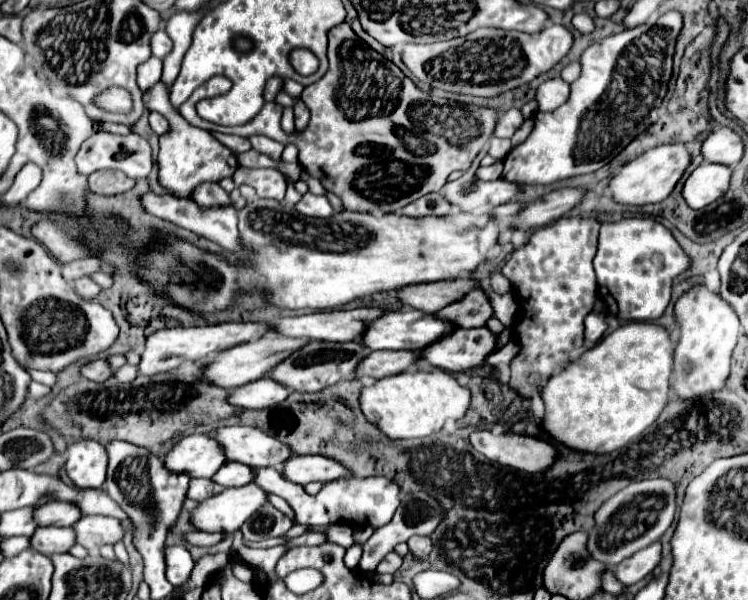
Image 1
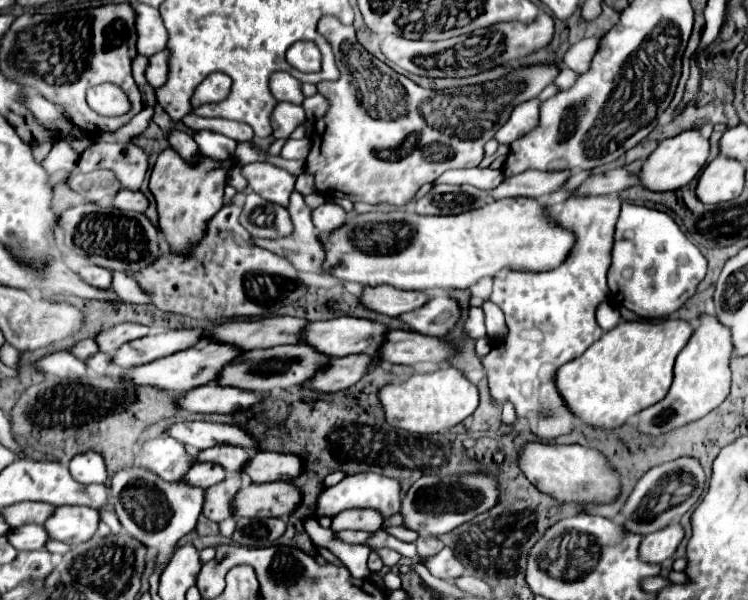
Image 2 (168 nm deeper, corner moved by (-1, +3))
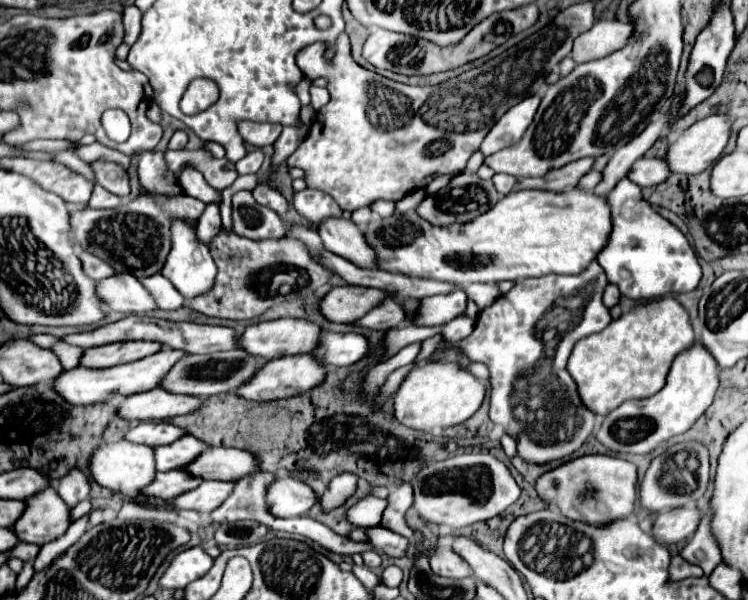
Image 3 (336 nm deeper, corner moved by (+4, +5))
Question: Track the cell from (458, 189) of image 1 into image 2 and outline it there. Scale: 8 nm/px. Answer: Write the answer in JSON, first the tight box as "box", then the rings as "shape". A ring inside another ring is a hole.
{"box":[489,170,569,200],"shape":[[[529,170],[529,172],[521,172],[517,176],[505,178],[497,188],[489,190],[489,194],[497,200],[497,198],[517,198],[517,196],[525,196],[525,198],[539,198],[545,194],[551,194],[555,190],[559,190],[565,180],[567,180],[569,172],[537,172],[537,170]]]}

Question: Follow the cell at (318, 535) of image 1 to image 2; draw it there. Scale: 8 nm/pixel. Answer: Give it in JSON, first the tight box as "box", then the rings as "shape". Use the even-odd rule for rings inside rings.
{"box":[337,530,371,544],"shape":[[[351,530],[337,534],[337,538],[349,542],[349,544],[365,544],[365,540],[367,540],[369,536],[371,536],[369,532],[351,532]]]}

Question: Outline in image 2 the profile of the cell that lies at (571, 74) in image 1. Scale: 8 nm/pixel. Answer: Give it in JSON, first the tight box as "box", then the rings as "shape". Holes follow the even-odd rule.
{"box":[563,38,599,74],"shape":[[[583,38],[581,42],[573,44],[567,50],[567,54],[563,56],[563,64],[567,68],[571,68],[575,74],[587,72],[589,64],[591,64],[591,58],[597,52],[597,44],[599,44],[599,38]]]}

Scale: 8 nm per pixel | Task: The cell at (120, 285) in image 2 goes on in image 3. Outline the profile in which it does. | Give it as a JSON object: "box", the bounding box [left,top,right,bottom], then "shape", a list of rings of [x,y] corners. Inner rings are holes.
{"box":[142,274,184,310],"shape":[[[162,274],[146,278],[146,280],[142,280],[142,284],[148,288],[148,292],[152,292],[154,300],[158,302],[158,308],[162,308],[162,310],[178,310],[178,308],[184,306],[184,296]]]}

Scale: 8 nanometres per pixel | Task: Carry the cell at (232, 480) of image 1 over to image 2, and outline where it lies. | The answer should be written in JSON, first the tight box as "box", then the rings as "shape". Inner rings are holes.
{"box":[185,464,225,488],"shape":[[[197,464],[193,466],[187,474],[185,474],[185,482],[193,484],[193,486],[199,486],[199,488],[209,488],[217,482],[221,482],[225,478],[225,468],[219,466],[219,464]]]}

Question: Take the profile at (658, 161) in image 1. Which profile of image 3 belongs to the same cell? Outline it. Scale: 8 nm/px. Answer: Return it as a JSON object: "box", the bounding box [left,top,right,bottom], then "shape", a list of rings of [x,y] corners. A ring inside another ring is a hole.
{"box":[666,114,732,174],"shape":[[[714,114],[692,124],[678,142],[670,144],[666,160],[672,172],[700,174],[710,168],[724,152],[732,130],[728,114]]]}

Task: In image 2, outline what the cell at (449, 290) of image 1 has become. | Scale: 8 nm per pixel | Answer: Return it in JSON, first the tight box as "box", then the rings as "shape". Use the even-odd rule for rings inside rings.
{"box":[361,286,429,316],"shape":[[[365,286],[361,302],[381,314],[401,316],[405,312],[413,312],[429,302],[429,296],[423,292],[405,292],[393,286]]]}

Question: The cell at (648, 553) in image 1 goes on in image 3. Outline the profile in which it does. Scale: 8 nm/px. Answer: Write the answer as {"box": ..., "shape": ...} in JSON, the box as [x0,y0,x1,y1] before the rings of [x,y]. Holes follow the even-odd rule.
{"box":[652,506,702,544],"shape":[[[696,506],[666,510],[658,514],[652,534],[656,540],[660,540],[660,544],[676,544],[696,532],[700,518],[702,512]]]}

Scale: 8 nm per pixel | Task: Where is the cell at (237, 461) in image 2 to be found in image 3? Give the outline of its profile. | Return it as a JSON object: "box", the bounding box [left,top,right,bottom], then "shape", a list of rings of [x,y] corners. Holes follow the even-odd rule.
{"box":[154,436,206,472],"shape":[[[194,436],[178,438],[176,442],[172,442],[168,446],[156,446],[154,448],[156,470],[158,472],[168,472],[168,470],[186,466],[188,462],[192,462],[204,450],[206,450],[206,444],[196,440]]]}

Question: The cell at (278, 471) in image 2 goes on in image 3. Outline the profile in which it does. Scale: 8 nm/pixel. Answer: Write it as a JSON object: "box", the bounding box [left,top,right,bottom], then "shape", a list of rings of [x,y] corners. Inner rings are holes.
{"box":[186,448,258,482],"shape":[[[208,448],[196,462],[190,462],[186,466],[186,472],[190,472],[196,478],[202,480],[224,480],[234,482],[240,480],[246,474],[252,474],[258,470],[256,458],[246,450],[236,448]]]}

